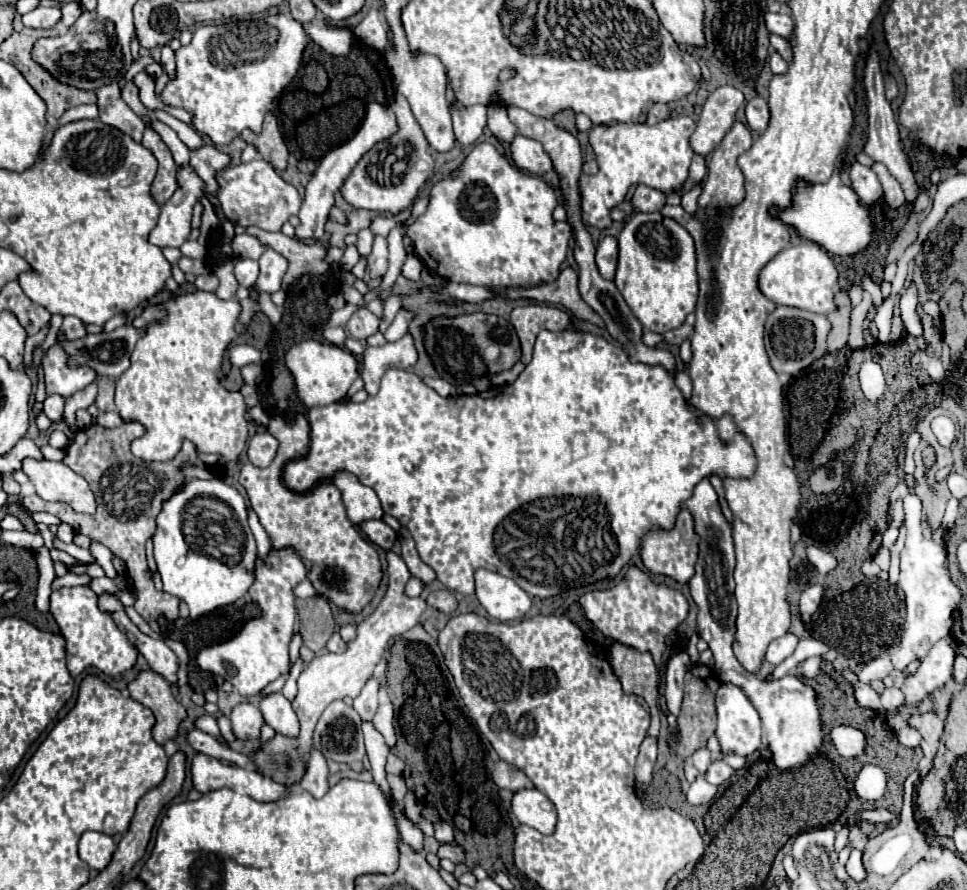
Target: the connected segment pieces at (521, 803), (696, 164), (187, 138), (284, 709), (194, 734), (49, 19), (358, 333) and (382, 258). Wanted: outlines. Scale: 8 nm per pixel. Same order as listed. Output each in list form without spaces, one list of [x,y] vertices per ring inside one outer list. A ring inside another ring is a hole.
[[[521,789],[513,795],[513,813],[519,823],[537,829],[543,835],[551,835],[557,825],[555,805],[537,789]]]
[[[693,155],[693,163],[691,163],[691,167],[689,167],[689,177],[687,177],[687,181],[675,191],[675,193],[679,193],[679,195],[683,195],[683,193],[687,193],[691,187],[695,187],[697,183],[701,183],[703,181],[703,177],[705,177],[705,159],[701,157],[701,155]]]
[[[153,111],[153,115],[159,119],[159,121],[163,121],[165,125],[169,125],[177,135],[179,135],[179,139],[191,149],[191,151],[195,151],[195,149],[201,149],[203,145],[205,145],[205,141],[203,141],[203,137],[191,127],[191,125],[185,125],[185,123],[181,123],[179,119],[175,119],[175,117],[171,117],[169,113],[165,113],[165,111]]]
[[[271,693],[261,701],[261,713],[269,727],[273,727],[283,737],[299,735],[299,719],[291,707],[291,701],[281,693]]]
[[[195,729],[189,733],[189,743],[199,751],[199,753],[205,753],[209,757],[215,757],[215,759],[225,759],[225,761],[231,761],[239,767],[249,767],[249,763],[253,763],[253,759],[249,759],[247,755],[241,755],[233,749],[225,749],[215,737]]]
[[[40,5],[35,11],[23,15],[25,25],[29,25],[33,29],[39,29],[39,27],[51,29],[59,19],[61,19],[61,9],[53,5]]]
[[[357,309],[347,321],[347,333],[353,339],[365,341],[373,333],[379,331],[379,319],[369,309]]]
[[[377,235],[373,243],[373,251],[367,257],[367,269],[371,271],[371,277],[385,275],[387,271],[387,239]]]

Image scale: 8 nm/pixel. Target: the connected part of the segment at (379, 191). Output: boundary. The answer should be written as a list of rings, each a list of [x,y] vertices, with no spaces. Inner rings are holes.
[[[397,95],[391,103],[391,109],[397,117],[397,133],[385,141],[379,141],[369,149],[361,161],[355,165],[351,175],[341,187],[343,197],[355,207],[355,209],[371,209],[371,211],[389,211],[399,213],[413,205],[419,189],[425,185],[429,175],[433,173],[433,157],[429,153],[427,137],[421,129],[421,125],[415,121],[409,103],[405,97]],[[379,165],[379,167],[373,167]]]

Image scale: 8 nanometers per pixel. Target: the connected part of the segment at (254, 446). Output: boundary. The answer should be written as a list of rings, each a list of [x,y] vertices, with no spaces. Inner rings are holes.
[[[267,431],[265,433],[255,433],[253,439],[249,441],[247,457],[257,467],[269,467],[275,453],[277,453],[277,439],[273,435],[269,435]]]

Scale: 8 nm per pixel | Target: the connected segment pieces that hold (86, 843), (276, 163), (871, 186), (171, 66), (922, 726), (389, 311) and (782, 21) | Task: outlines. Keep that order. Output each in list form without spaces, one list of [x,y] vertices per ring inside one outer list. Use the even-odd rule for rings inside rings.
[[[87,831],[79,839],[79,857],[95,871],[103,871],[113,857],[115,843],[109,835]]]
[[[273,113],[265,115],[265,123],[263,123],[261,133],[253,133],[253,131],[245,129],[241,133],[241,139],[255,145],[257,151],[263,155],[263,159],[267,163],[271,163],[275,169],[285,169],[287,167],[289,151],[287,151],[287,145],[283,143],[283,137],[281,137],[279,129],[277,129],[277,121],[275,121]]]
[[[853,163],[851,169],[849,169],[849,175],[851,175],[851,181],[853,181],[853,189],[857,191],[857,195],[869,203],[869,205],[875,205],[881,197],[883,197],[883,189],[881,189],[881,183],[877,179],[877,175],[861,165],[861,163]]]
[[[165,45],[165,47],[161,49],[161,63],[163,63],[169,79],[175,79],[175,73],[177,73],[177,71],[175,71],[175,53],[173,53],[173,49],[171,49],[169,45]]]
[[[933,711],[921,713],[917,717],[909,717],[909,725],[915,727],[927,743],[937,743],[943,733],[943,727],[945,727],[945,723],[939,721],[937,713],[933,713]]]
[[[391,295],[391,297],[385,301],[385,317],[383,317],[383,321],[381,321],[381,331],[393,321],[393,317],[395,317],[401,301],[403,301],[403,297],[399,297],[399,295]]]
[[[767,13],[765,15],[765,23],[767,23],[767,29],[783,39],[791,39],[793,37],[793,19],[791,15],[787,13]]]

